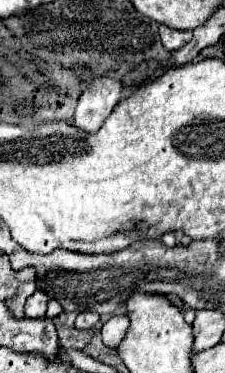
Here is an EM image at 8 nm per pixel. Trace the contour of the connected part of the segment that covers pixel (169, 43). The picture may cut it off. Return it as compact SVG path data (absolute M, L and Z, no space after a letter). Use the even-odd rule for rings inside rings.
M159 26L159 36L161 36L163 46L165 46L169 52L175 52L177 48L185 46L185 44L191 40L191 32L173 30L173 28L167 28L167 26Z

